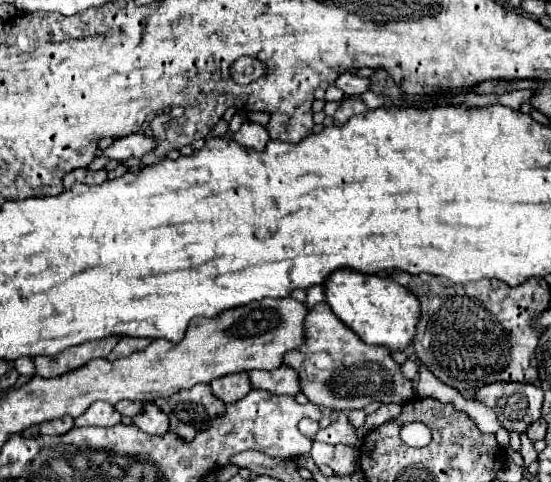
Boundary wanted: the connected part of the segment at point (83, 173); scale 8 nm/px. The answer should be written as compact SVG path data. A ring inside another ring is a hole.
M74 169L64 177L64 189L72 187L74 183L86 183L86 185L98 185L106 181L106 169L92 171L92 169Z

